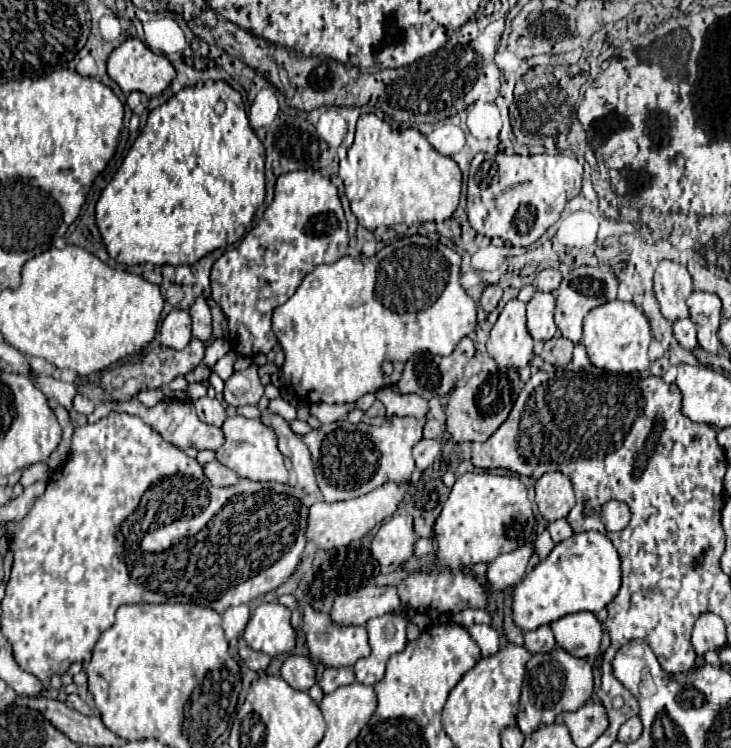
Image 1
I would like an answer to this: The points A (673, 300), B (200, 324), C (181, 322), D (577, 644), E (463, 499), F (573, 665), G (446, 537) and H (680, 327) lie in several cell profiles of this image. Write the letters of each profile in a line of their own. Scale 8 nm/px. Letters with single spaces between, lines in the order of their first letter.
A
B
C
D
E G
F
H

